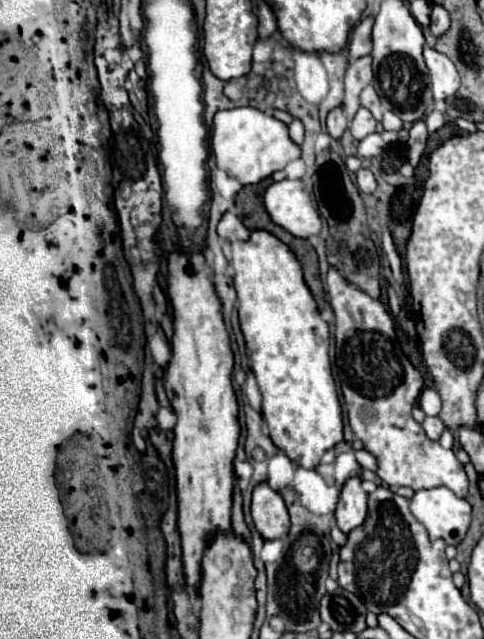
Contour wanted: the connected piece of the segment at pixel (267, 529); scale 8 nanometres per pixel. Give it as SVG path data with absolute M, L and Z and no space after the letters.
M266 482L258 484L252 494L252 518L264 540L276 540L288 534L290 518L282 496Z

